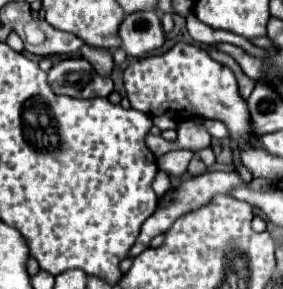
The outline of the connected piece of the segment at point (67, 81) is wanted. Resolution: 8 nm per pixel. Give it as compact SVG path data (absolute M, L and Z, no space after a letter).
M73 57L55 63L49 71L49 85L57 95L93 99L107 97L113 91L113 81L101 77L87 59Z

